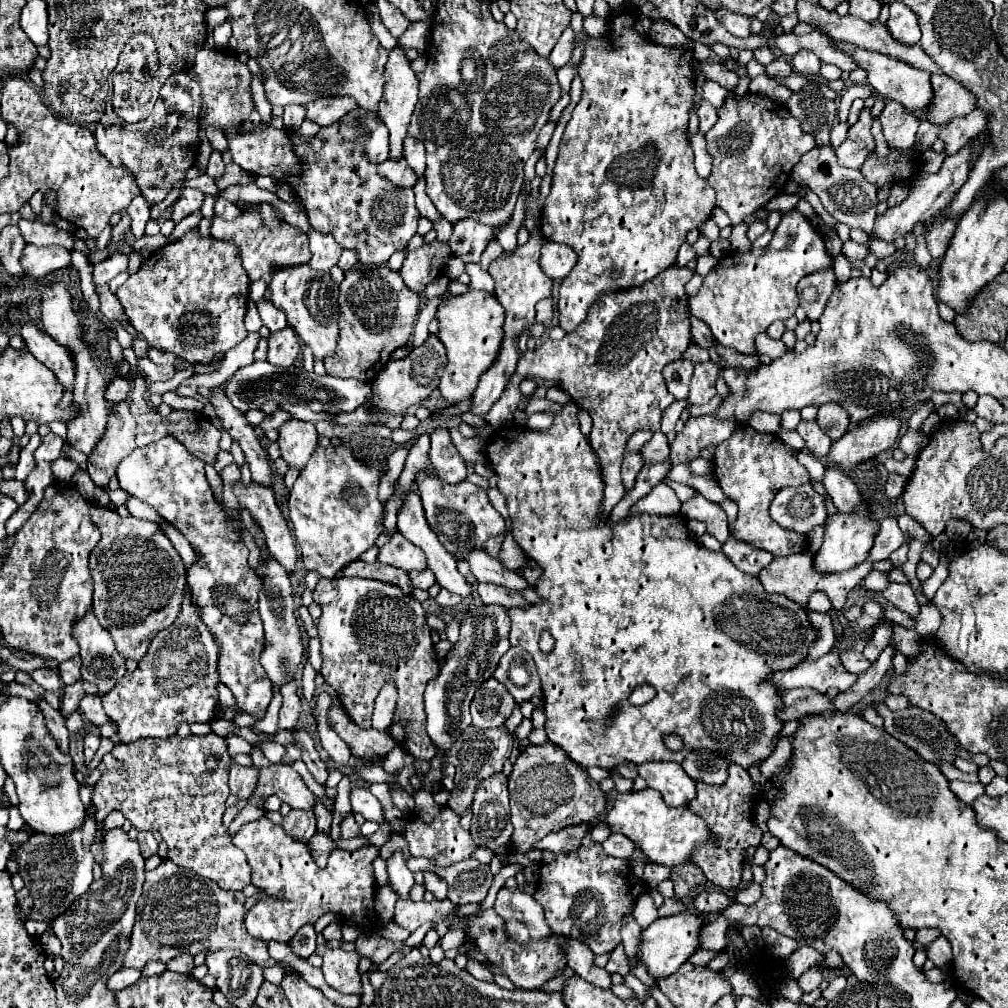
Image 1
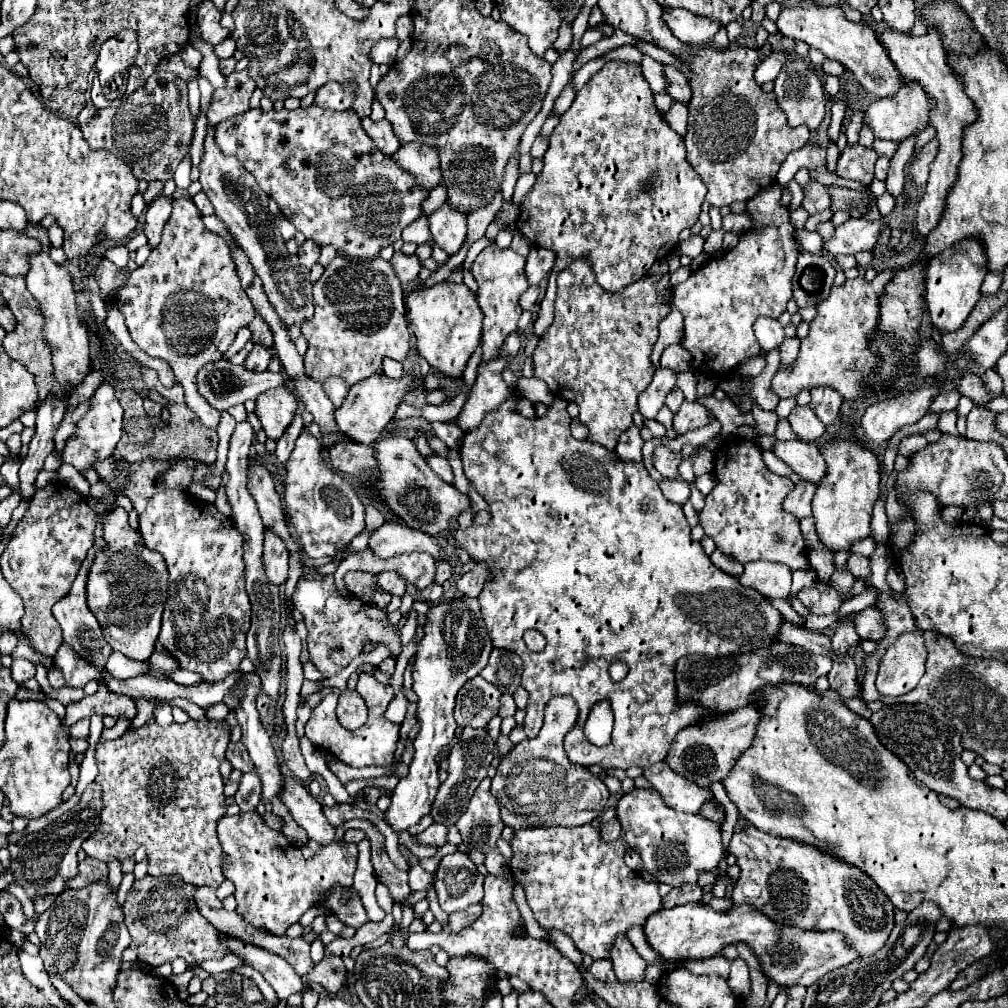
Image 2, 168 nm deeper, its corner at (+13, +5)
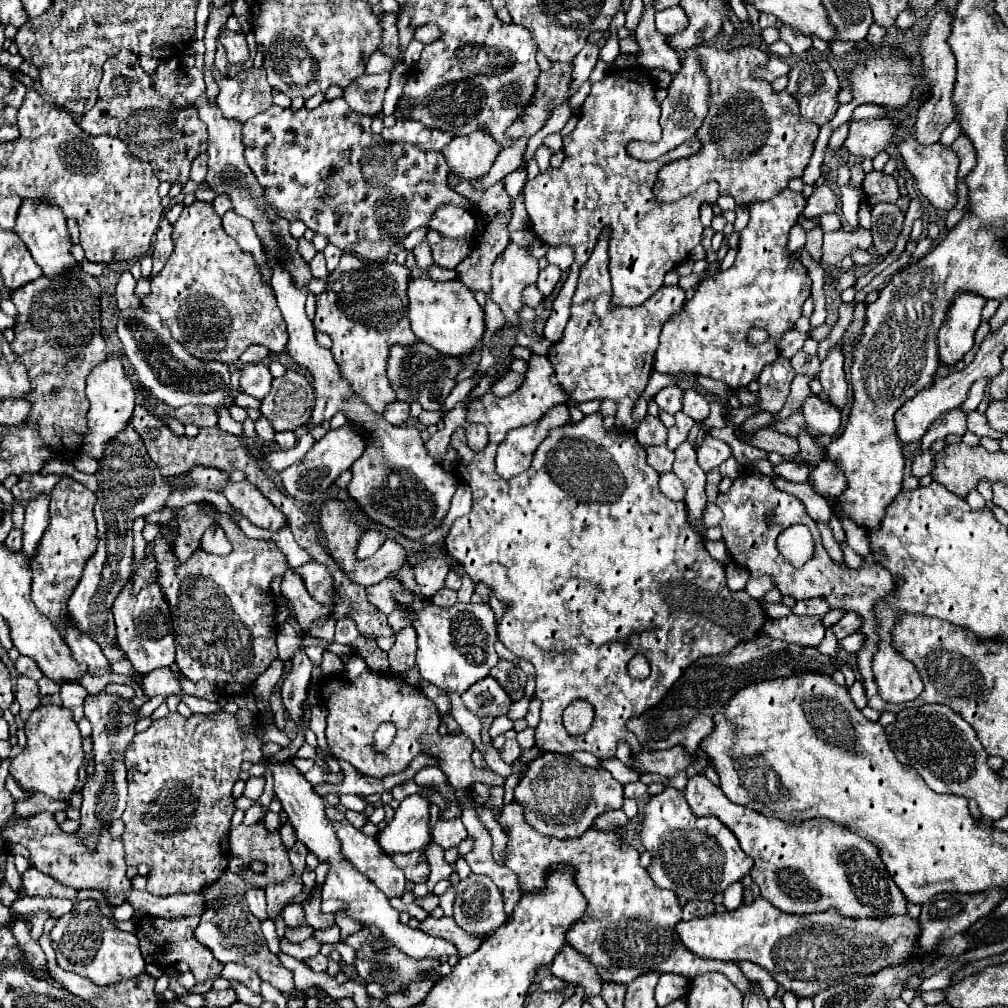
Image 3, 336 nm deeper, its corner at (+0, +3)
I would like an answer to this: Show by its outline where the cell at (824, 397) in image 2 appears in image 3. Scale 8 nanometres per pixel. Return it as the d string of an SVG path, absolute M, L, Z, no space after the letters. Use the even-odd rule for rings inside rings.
M836 344L832 350L828 350L828 356L822 360L822 370L818 376L824 392L830 396L830 402L840 410L846 404L846 392L848 392L848 382L844 378L842 366L844 366L844 356L840 344Z

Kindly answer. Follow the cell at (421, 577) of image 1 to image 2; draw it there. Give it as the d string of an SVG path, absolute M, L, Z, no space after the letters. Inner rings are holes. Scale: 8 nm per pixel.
M397 572L377 574L377 586L391 594L397 594L397 596L403 596L403 592L405 592L405 580Z

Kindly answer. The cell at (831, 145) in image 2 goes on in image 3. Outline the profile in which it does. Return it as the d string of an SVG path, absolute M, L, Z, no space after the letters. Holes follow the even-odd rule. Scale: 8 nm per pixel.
M849 183L840 188L841 211L850 224L851 228L857 229L858 210L863 196L863 191L860 188L852 187Z

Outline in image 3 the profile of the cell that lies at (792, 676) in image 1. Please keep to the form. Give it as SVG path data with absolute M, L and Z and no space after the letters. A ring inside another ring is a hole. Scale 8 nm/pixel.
M758 634L758 638L752 638L750 642L740 642L730 652L704 656L688 666L682 678L678 678L678 682L662 698L662 702L646 710L646 714L630 718L626 728L646 750L668 750L674 746L682 746L686 754L698 754L702 738L706 738L714 730L712 716L744 684L770 678L786 678L802 670L834 674L834 668L828 664L828 656L820 654L818 648L802 648L784 640L774 640L766 634Z

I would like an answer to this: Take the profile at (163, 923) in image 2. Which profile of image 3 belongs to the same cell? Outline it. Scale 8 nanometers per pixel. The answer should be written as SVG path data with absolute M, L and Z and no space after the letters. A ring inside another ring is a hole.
M146 916L144 920L140 920L136 936L140 940L144 960L164 966L164 968L174 966L178 962L186 962L196 976L196 984L202 984L202 982L210 980L212 976L220 974L224 966L218 960L214 960L210 950L194 938L194 928L198 926L198 920L200 920L200 916L186 916L186 918L178 918L178 920L164 920L164 918Z

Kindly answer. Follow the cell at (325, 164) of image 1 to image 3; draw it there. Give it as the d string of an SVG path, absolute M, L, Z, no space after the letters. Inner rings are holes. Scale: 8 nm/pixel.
M340 98L322 102L314 110L270 106L268 112L250 118L242 128L246 164L262 186L268 206L290 222L302 220L306 228L324 234L328 242L338 246L342 252L354 254L362 260L386 258L390 248L408 232L428 226L440 204L450 202L466 210L472 208L470 200L458 198L458 194L448 186L448 166L442 152L424 152L410 144L386 142L380 134L372 132L370 124L370 116L354 114L354 110L350 110L350 106Z

